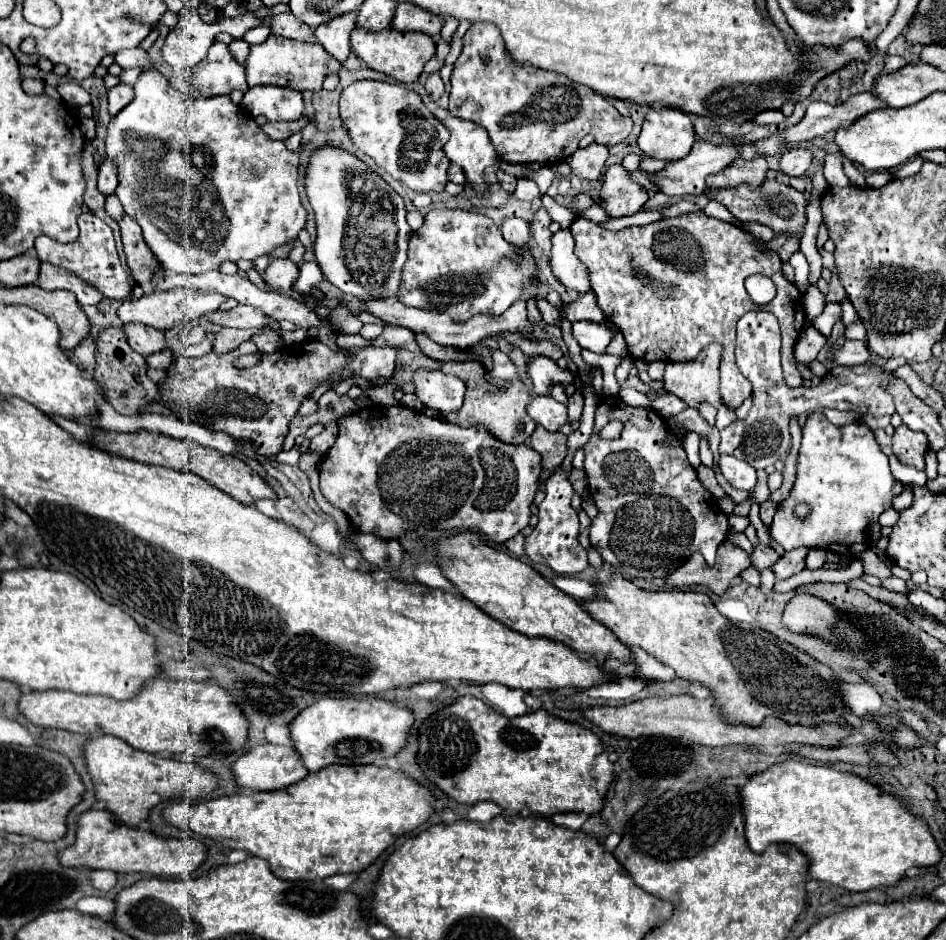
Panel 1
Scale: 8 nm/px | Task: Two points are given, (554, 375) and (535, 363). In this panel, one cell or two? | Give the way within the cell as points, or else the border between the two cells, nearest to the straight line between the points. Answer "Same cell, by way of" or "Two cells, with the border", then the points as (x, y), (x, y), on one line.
Same cell, by way of (545, 365)

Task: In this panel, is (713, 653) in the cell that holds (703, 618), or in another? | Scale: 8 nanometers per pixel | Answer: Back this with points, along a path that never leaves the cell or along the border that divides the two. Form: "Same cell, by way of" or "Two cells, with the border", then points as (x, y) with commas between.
Same cell, by way of (713, 647)

